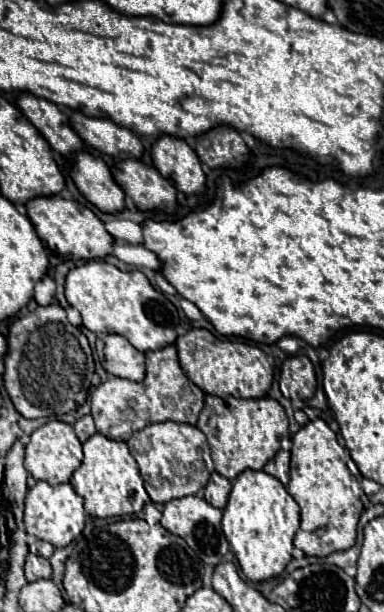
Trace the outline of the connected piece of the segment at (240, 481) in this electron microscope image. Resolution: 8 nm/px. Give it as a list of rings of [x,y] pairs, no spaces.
[[[245,470],[233,480],[229,500],[223,508],[223,534],[251,582],[279,576],[291,560],[293,536],[299,530],[299,504],[271,474]]]

